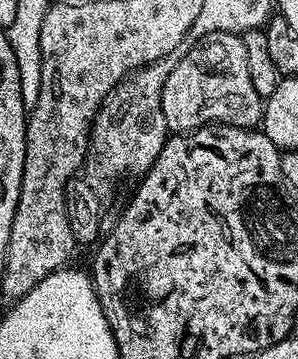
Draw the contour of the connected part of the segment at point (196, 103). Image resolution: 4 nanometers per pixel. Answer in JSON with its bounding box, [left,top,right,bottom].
[161,32,263,134]

